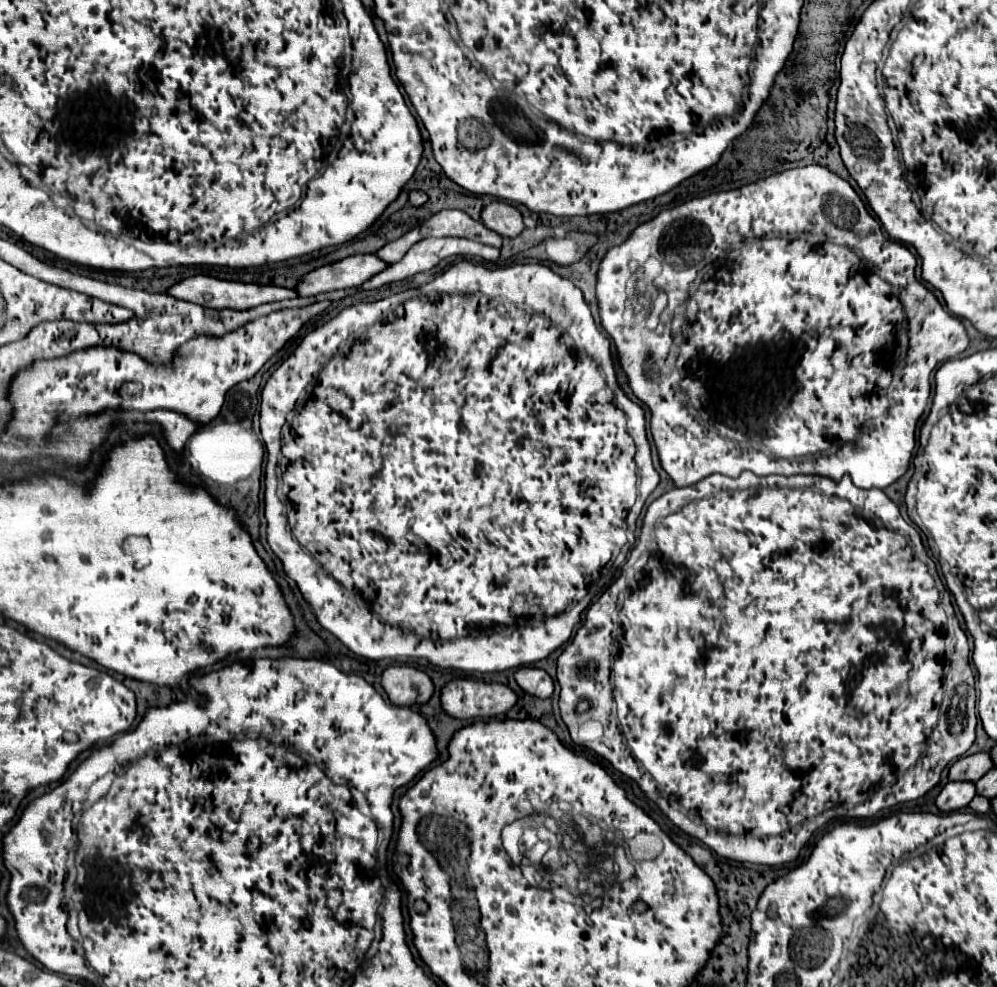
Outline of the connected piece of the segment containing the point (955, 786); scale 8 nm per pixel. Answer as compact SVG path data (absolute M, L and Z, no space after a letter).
M958 781L958 783L946 783L942 787L942 791L938 793L936 797L936 807L944 813L950 813L950 811L958 811L962 807L966 807L972 799L976 797L976 791L974 791L974 785L968 783L968 781Z

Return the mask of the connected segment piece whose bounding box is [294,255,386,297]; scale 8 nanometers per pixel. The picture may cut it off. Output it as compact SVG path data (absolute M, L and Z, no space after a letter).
M352 255L306 273L304 277L300 277L294 289L300 297L310 297L322 291L346 289L346 287L362 285L384 267L386 263L374 255Z

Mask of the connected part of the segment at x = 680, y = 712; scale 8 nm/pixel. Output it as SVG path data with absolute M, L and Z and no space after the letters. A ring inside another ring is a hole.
M744 471L740 477L732 479L714 473L690 487L672 489L658 497L646 511L638 541L638 555L636 561L632 561L632 569L630 559L622 569L620 601L618 583L612 583L604 595L586 609L584 623L558 657L556 679L560 685L560 717L574 745L598 753L610 761L618 773L636 781L644 795L652 799L678 829L700 839L716 855L756 865L794 861L810 835L830 819L838 815L848 819L872 817L886 807L922 797L940 781L950 761L962 757L974 743L978 719L974 675L968 661L968 637L960 629L952 596L945 589L936 563L928 557L918 531L902 519L898 505L888 499L882 489L858 489L852 485L850 477L842 477L840 481L822 475L758 477ZM584 723L594 725L594 729L584 727ZM598 725L602 731L596 731ZM668 795L678 813L666 813ZM822 813L826 813L822 817L824 821L818 821L816 827L816 817Z

